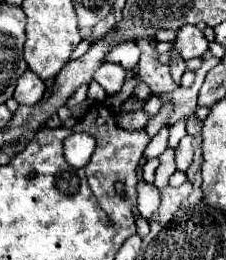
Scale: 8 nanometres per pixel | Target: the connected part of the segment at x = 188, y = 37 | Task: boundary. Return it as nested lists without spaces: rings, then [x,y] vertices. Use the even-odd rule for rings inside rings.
[[[184,25],[176,35],[174,49],[180,51],[184,61],[188,61],[188,59],[194,59],[194,57],[202,57],[208,49],[208,41],[196,25]]]

